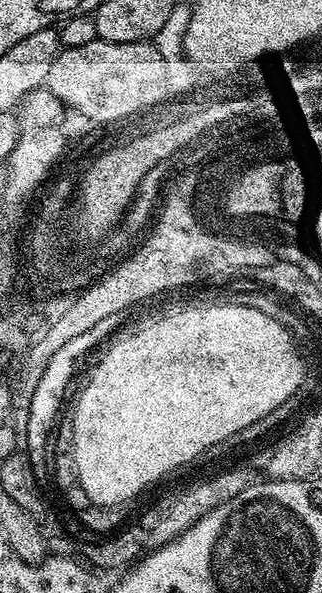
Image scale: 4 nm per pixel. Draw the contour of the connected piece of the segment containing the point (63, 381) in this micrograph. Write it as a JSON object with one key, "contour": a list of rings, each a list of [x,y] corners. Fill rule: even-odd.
{"contour":[[[122,310],[118,313],[111,314],[109,317],[100,319],[95,326],[90,327],[88,331],[84,331],[84,334],[76,335],[76,338],[70,339],[68,343],[64,343],[64,346],[60,347],[59,351],[56,351],[56,354],[52,355],[49,359],[48,366],[44,369],[44,373],[36,385],[36,390],[32,394],[29,394],[28,414],[26,414],[24,419],[27,423],[27,453],[29,455],[29,461],[32,463],[33,474],[36,475],[37,483],[40,487],[45,486],[46,481],[48,483],[50,479],[50,461],[48,458],[50,442],[48,443],[48,439],[50,437],[51,440],[53,431],[55,430],[56,424],[54,425],[54,421],[60,411],[73,375],[75,378],[80,355],[86,349],[95,346],[101,338],[109,336],[126,319],[128,313],[129,310]]]}

